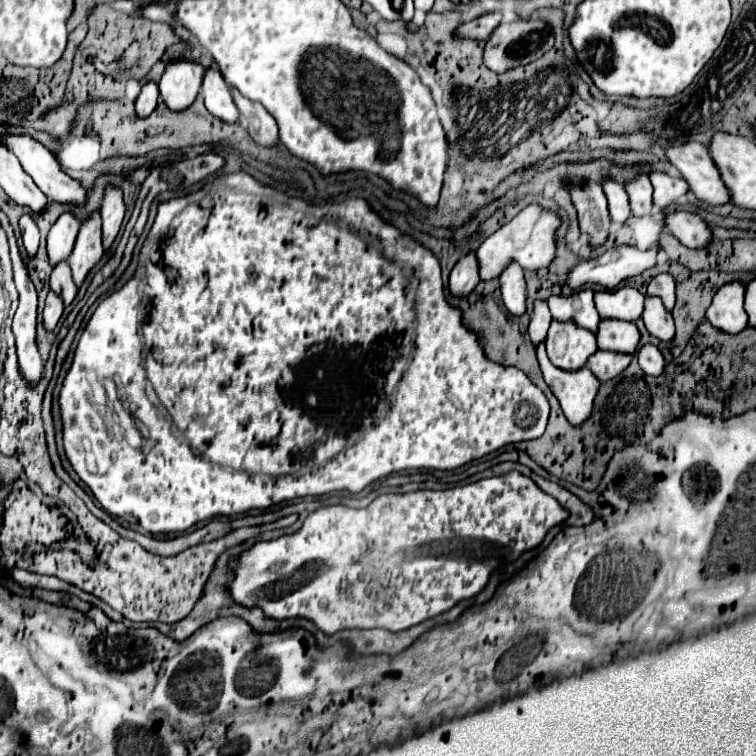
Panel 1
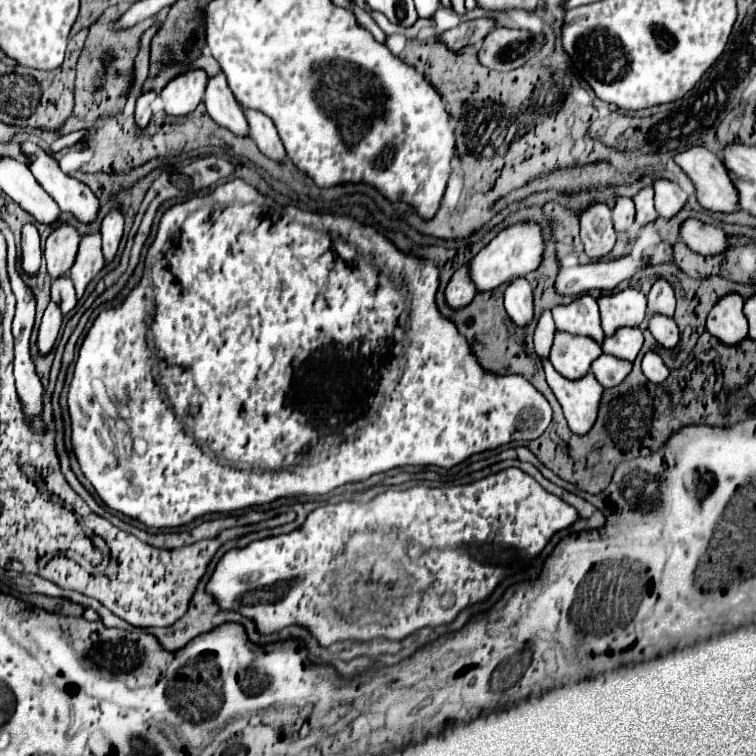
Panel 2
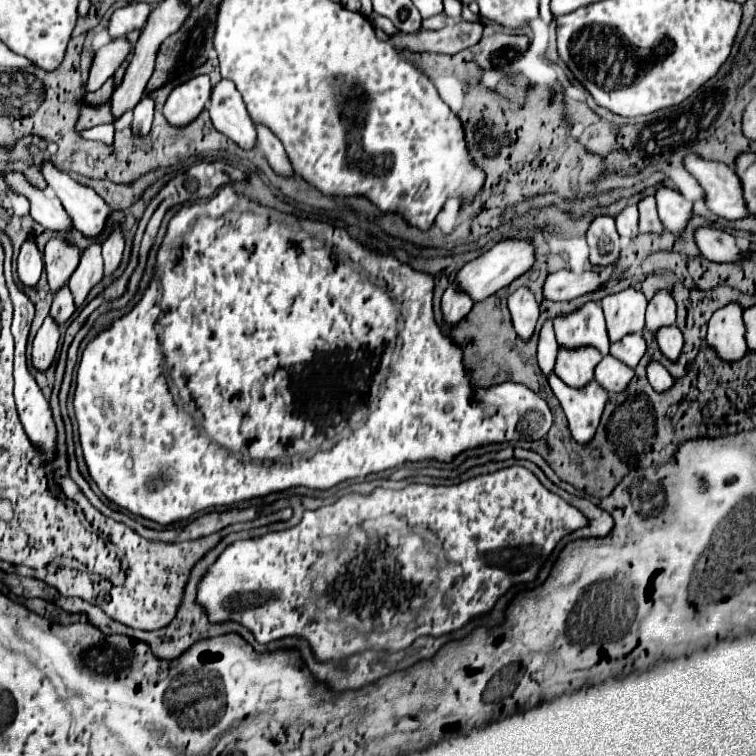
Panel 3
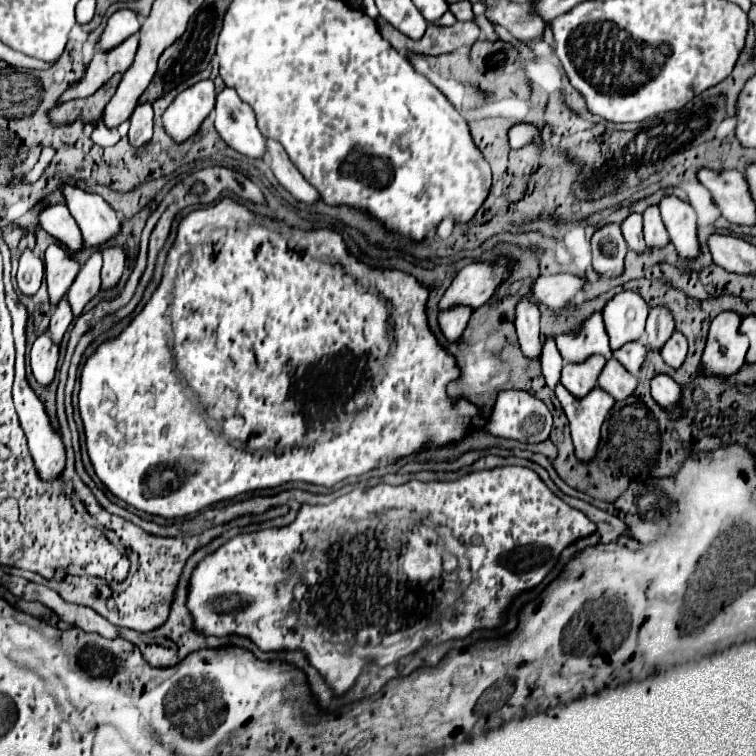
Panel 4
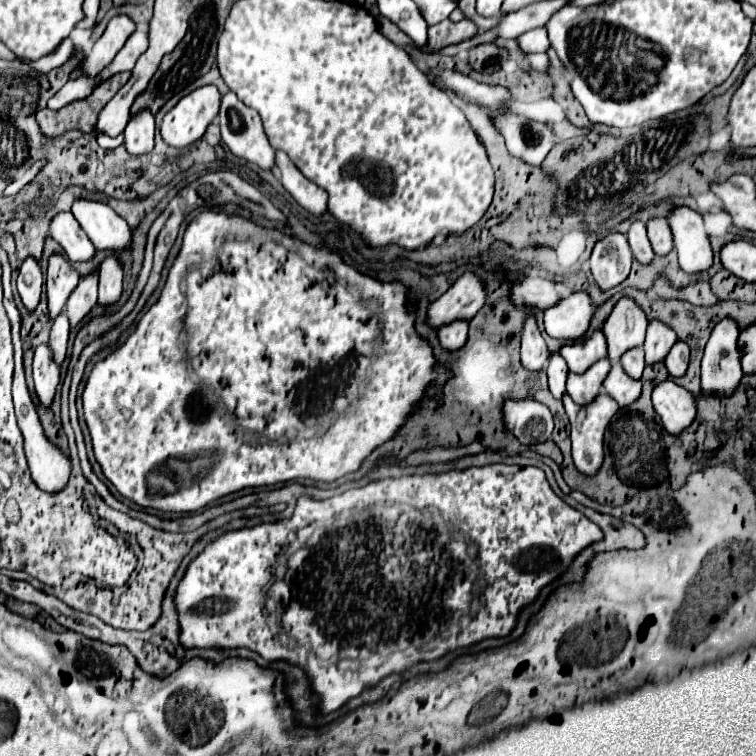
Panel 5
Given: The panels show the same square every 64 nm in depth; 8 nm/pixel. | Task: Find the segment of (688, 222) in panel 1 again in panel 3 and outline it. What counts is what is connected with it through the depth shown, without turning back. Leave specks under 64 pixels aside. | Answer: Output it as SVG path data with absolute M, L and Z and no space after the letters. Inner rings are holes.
M700 226L694 230L694 240L700 254L712 262L736 262L742 258L742 250L724 230Z

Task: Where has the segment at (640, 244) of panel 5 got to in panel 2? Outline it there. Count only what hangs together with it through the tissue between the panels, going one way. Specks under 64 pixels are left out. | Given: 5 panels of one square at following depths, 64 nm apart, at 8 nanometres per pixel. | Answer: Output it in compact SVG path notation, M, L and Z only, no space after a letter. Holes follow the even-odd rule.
M616 196L616 204L612 208L612 220L618 232L626 232L634 222L634 202L626 196Z

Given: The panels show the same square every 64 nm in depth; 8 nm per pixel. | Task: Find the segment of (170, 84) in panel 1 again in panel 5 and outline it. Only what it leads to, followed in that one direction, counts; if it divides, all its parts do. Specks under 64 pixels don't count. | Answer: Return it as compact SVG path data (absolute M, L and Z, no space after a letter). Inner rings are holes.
M214 84L200 86L184 96L162 120L160 132L168 146L184 148L204 136L206 126L218 114L220 92Z

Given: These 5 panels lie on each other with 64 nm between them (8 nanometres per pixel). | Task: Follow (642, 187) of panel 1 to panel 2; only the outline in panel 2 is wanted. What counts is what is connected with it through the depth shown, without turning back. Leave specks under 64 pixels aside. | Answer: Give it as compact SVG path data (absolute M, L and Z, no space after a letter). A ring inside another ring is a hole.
M644 186L638 190L638 194L632 198L636 206L636 222L654 222L656 210L654 210L654 190L652 186Z

